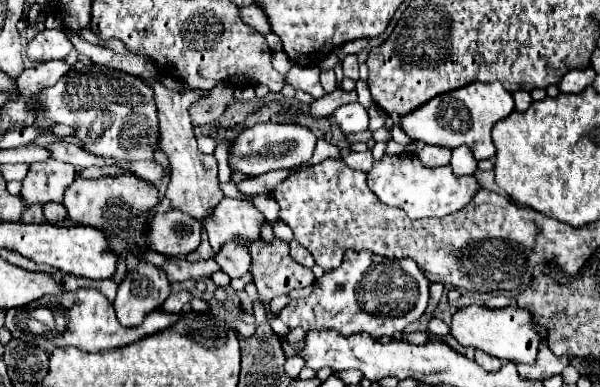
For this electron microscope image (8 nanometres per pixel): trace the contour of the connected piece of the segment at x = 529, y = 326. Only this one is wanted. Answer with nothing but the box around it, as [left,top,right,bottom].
[450,306,542,364]

